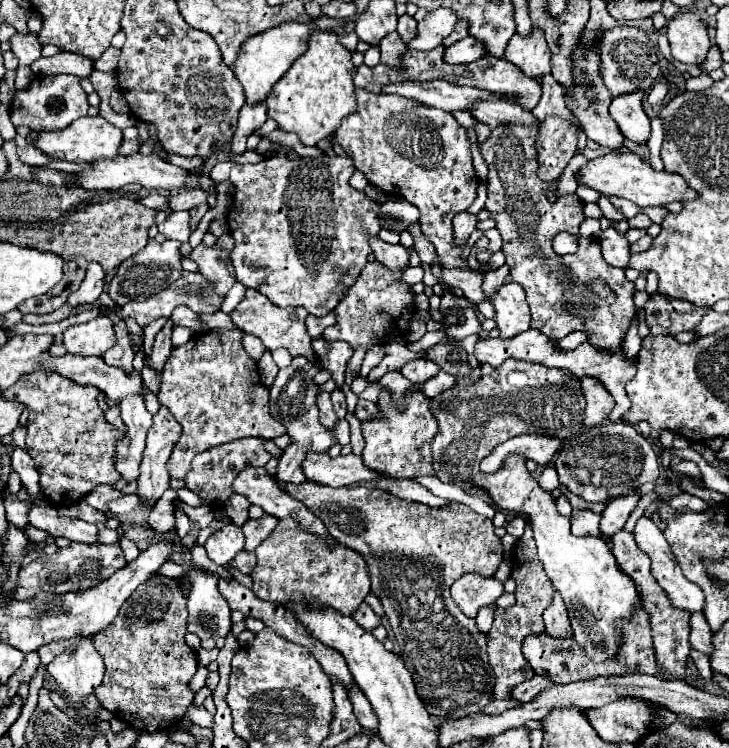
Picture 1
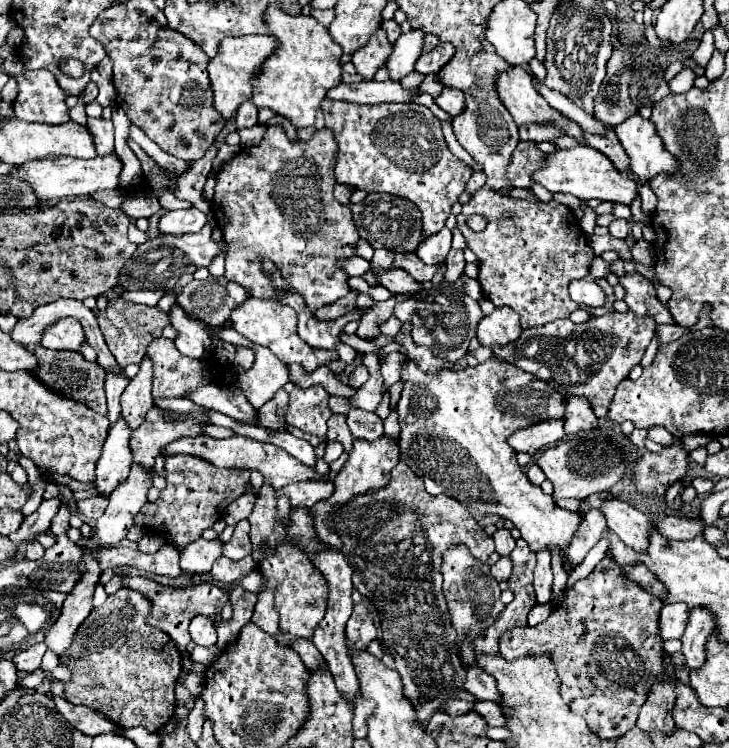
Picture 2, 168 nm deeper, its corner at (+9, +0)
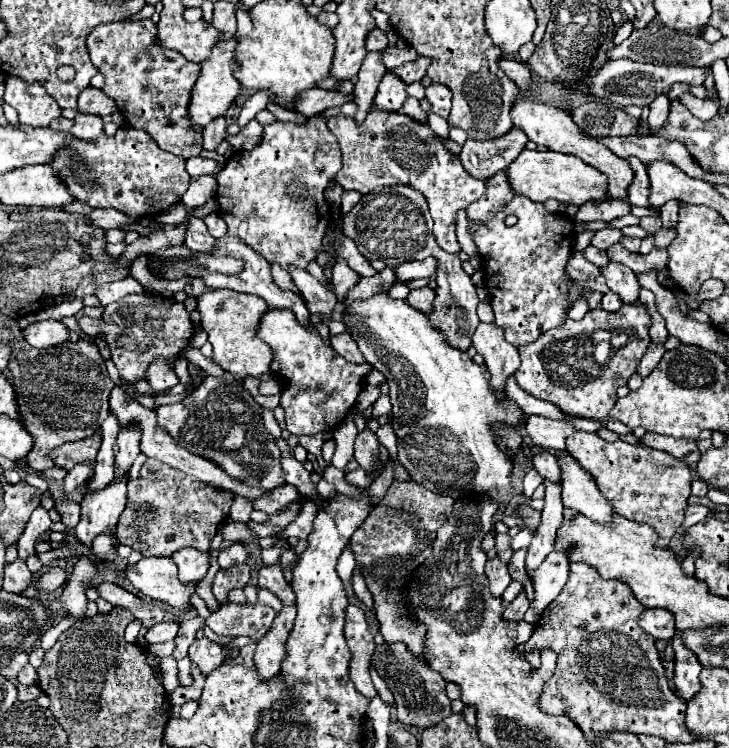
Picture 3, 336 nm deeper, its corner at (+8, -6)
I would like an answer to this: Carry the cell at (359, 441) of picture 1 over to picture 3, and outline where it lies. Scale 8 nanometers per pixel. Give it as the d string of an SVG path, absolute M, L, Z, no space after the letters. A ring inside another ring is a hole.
M344 332L344 334L340 334L340 336L332 336L332 348L334 348L340 356L348 358L350 362L366 364L366 362L364 362L364 358L362 358L362 352L358 350L356 342L350 338L350 334L348 334L348 332Z

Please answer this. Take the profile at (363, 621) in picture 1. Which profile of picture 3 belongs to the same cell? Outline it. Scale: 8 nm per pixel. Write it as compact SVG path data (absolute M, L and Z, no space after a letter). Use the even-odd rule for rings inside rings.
M358 606L346 608L346 624L344 624L344 636L348 642L348 648L352 652L350 660L350 680L354 682L356 690L364 694L366 698L374 698L378 692L370 680L368 674L368 660L372 658L372 652L376 650L374 636L370 632L370 624L366 620L366 614Z

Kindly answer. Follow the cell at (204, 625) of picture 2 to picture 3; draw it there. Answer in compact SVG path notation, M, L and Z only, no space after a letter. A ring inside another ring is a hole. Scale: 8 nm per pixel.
M200 638L196 644L190 646L188 656L192 658L192 664L196 664L204 676L208 676L216 666L220 666L228 656L236 654L238 648L224 648L222 644L216 644L208 638Z

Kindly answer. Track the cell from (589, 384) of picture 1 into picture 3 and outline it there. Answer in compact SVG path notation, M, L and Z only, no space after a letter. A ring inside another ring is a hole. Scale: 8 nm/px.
M576 432L568 436L566 450L594 476L598 488L620 516L652 524L660 534L658 546L668 546L684 522L686 500L690 496L692 470L684 460L656 448L638 448L620 439L607 442L596 432Z

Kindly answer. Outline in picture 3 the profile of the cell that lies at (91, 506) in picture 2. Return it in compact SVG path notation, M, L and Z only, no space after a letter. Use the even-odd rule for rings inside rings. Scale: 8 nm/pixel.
M58 500L56 510L62 514L62 522L68 528L74 528L80 522L80 504L70 502L70 500Z

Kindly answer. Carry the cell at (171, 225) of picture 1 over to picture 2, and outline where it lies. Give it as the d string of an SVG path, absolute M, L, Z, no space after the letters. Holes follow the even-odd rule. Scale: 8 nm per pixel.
M171 210L159 220L161 234L185 234L185 232L199 232L205 226L207 218L201 210Z

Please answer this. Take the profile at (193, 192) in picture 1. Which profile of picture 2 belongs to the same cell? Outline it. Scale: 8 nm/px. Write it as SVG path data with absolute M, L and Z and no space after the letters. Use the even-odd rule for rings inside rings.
M137 194L137 196L127 196L125 202L119 206L119 210L123 214L127 214L129 218L137 220L137 218L149 218L159 210L159 202L155 196L147 196L147 194Z

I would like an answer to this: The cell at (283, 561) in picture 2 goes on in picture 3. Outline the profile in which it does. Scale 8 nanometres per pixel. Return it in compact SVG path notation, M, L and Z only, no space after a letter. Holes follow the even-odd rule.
M296 604L282 606L272 628L268 630L268 634L260 640L256 648L256 656L254 656L256 668L264 680L274 678L280 672L280 664L286 656L286 642L292 632L294 618L296 618Z

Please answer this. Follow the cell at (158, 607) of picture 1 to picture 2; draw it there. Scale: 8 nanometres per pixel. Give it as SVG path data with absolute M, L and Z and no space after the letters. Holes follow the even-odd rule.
M121 588L111 594L101 608L93 608L85 622L79 626L69 650L61 656L61 664L71 670L71 680L65 684L63 698L75 706L87 706L95 712L105 714L113 724L127 730L133 726L143 726L149 732L159 732L175 712L175 680L181 672L181 654L171 642L169 634L155 630L145 624L151 610L151 602L143 594Z

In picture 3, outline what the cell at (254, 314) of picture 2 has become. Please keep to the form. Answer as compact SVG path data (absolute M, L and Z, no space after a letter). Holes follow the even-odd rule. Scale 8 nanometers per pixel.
M268 310L264 314L264 320L260 320L260 340L264 340L272 348L272 364L270 372L276 374L278 378L286 380L286 386L282 390L280 406L286 410L286 428L290 434L300 436L300 434L320 434L334 430L350 412L350 408L356 402L358 392L364 386L364 378L370 372L370 364L352 364L344 360L340 354L336 354L330 346L324 344L318 332L312 328L304 328L296 316L290 310Z

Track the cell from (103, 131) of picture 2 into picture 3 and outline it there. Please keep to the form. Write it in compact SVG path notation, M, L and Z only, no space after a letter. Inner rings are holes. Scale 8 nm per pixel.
M76 114L74 118L74 126L70 130L76 138L84 140L84 142L92 142L98 140L104 134L104 122L100 116L92 116L92 114Z

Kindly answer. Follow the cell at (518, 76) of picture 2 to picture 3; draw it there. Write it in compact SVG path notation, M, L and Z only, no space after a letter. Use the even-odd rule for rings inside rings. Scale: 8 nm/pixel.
M518 100L512 110L510 116L514 120L514 126L520 128L532 142L536 142L538 146L546 146L550 150L556 152L564 152L564 154L574 154L578 158L582 158L586 164L594 166L596 170L604 172L608 176L608 198L610 200L620 200L626 196L626 188L632 180L632 170L628 168L628 162L614 156L606 146L602 146L600 142L596 142L594 138L588 138L580 132L580 128L576 128L572 116L560 108L542 104L542 102L532 102L532 100Z

